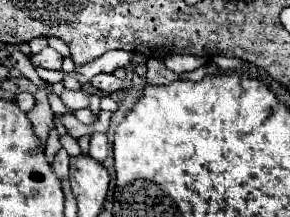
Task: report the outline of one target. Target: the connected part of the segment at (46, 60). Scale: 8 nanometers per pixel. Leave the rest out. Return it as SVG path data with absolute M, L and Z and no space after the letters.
M44 47L40 53L30 55L30 61L34 67L44 67L44 69L62 69L62 55L54 51L52 47Z

